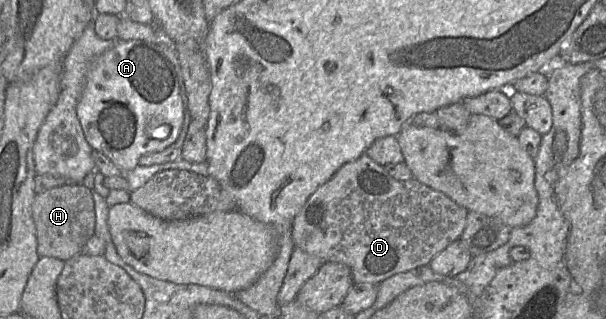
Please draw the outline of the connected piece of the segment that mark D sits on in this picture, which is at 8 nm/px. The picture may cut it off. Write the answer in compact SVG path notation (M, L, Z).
M364 153L355 161L344 164L308 198L294 219L291 235L294 247L317 256L324 262L347 265L354 283L378 285L395 274L428 265L450 243L460 239L467 215L468 210L446 194L417 179L395 179L384 166Z

